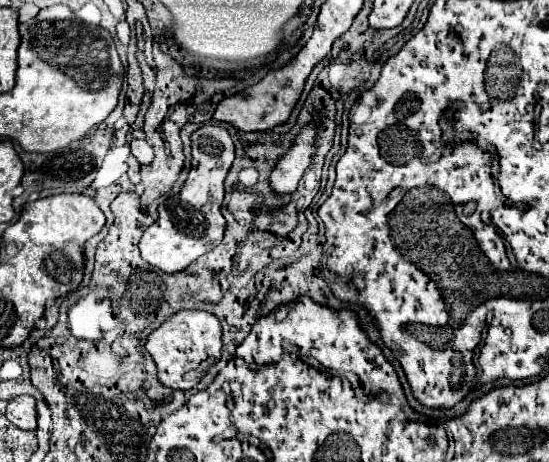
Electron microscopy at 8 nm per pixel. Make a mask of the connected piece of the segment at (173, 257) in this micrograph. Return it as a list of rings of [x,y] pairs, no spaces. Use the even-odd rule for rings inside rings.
[[[202,125],[198,131],[192,133],[192,169],[188,173],[188,181],[184,183],[178,197],[166,199],[160,205],[158,221],[154,225],[150,225],[140,239],[140,253],[146,263],[172,275],[172,273],[184,271],[190,263],[194,263],[206,251],[212,251],[222,241],[224,229],[226,229],[226,219],[224,219],[220,207],[224,201],[224,179],[232,167],[232,161],[234,161],[234,141],[222,125]]]

